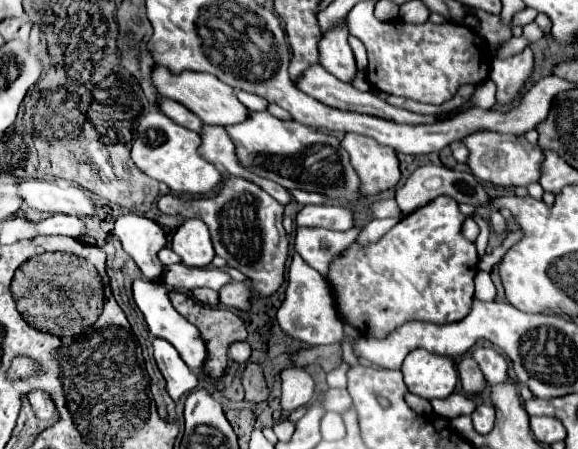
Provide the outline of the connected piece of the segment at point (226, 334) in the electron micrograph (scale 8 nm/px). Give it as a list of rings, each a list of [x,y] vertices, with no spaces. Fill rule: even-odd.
[[[170,293],[170,299],[172,299],[172,305],[176,307],[176,311],[182,313],[192,325],[196,325],[196,327],[200,329],[202,339],[206,341],[206,347],[208,347],[208,359],[206,359],[204,371],[206,371],[210,377],[218,379],[218,377],[224,373],[224,369],[226,369],[226,361],[228,361],[228,359],[226,359],[226,353],[228,353],[230,343],[234,343],[234,341],[244,341],[244,339],[246,339],[246,327],[244,327],[242,319],[240,319],[236,313],[228,311],[228,309],[206,309],[206,307],[198,305],[196,301],[192,301],[190,297],[182,295],[182,293]]]

